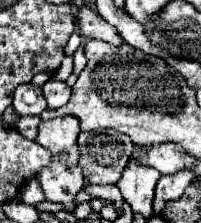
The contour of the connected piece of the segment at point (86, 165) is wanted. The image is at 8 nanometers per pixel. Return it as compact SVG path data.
M116 129L80 131L78 149L86 183L118 183L132 153L132 141Z

